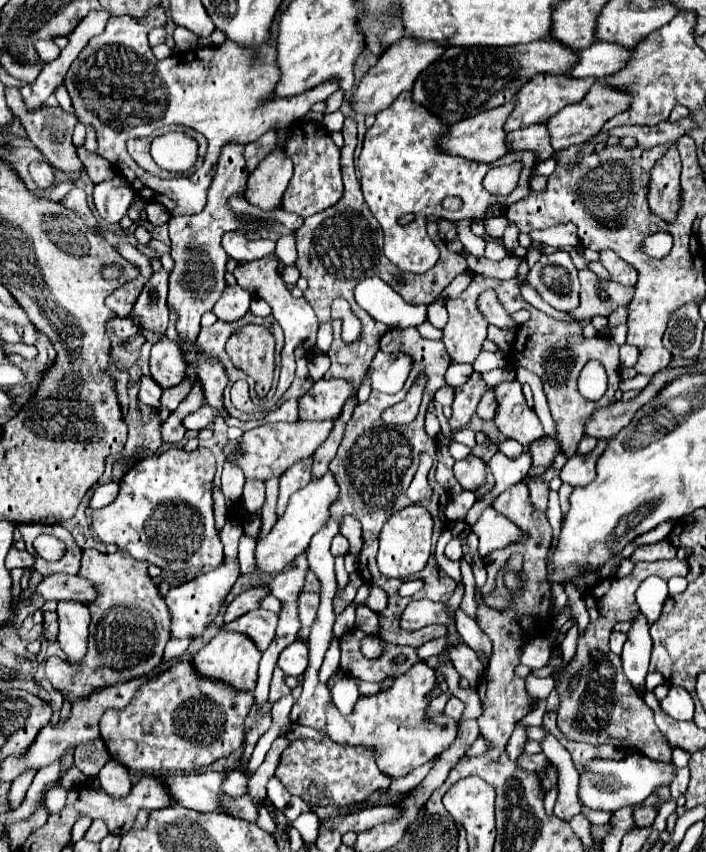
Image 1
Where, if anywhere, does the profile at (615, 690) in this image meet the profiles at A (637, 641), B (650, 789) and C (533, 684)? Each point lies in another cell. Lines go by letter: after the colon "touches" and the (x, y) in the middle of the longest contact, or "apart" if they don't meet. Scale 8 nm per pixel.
A: touches (627, 678)
B: touches (652, 758)
C: touches (553, 680)

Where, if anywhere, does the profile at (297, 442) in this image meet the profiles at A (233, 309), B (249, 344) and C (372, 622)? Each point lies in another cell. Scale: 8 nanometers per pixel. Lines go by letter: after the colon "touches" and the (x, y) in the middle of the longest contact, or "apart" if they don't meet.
A: apart
B: apart
C: apart

